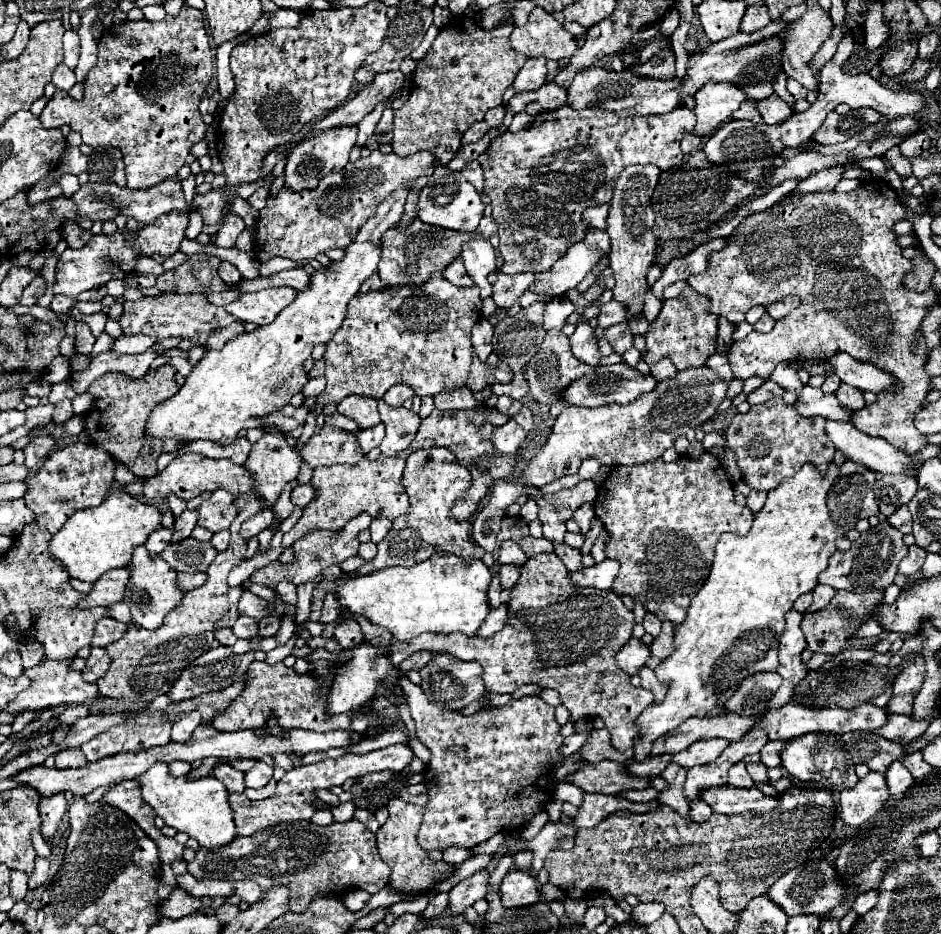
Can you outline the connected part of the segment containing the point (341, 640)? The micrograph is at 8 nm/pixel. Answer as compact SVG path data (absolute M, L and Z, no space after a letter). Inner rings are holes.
M347 619L347 621L339 623L339 625L335 627L333 637L335 637L337 643L339 643L341 647L345 647L345 649L363 643L363 631L361 631L361 627L359 627L359 623L357 623L355 619Z

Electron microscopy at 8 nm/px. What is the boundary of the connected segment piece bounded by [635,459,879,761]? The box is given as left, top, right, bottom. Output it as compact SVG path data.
M849 459L843 465L831 463L827 471L819 471L813 463L807 463L795 473L795 477L781 481L769 491L763 509L755 515L753 527L745 537L733 533L721 535L709 579L691 601L687 619L675 627L675 651L655 669L657 677L661 681L669 681L671 685L665 701L659 705L649 705L637 719L641 737L635 739L635 761L647 759L653 741L669 729L689 717L707 717L715 705L723 705L745 677L777 669L777 647L785 625L785 613L791 611L799 595L815 589L819 573L827 569L829 557L837 551L835 539L853 529L859 519L879 515L873 481L873 471Z

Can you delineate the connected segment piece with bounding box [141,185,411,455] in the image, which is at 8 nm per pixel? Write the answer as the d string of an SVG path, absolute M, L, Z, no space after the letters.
M399 185L377 205L373 219L367 219L355 241L345 247L345 257L341 261L331 261L327 269L317 269L307 289L299 291L295 301L285 307L273 323L227 341L221 351L207 351L193 367L179 393L153 409L147 423L147 443L141 455L149 451L149 443L155 437L209 439L225 447L237 439L237 433L249 417L267 415L287 405L295 393L303 391L309 381L303 371L303 361L311 357L317 343L329 341L335 335L347 315L349 299L359 291L361 283L377 271L381 237L401 221L409 191L409 185Z

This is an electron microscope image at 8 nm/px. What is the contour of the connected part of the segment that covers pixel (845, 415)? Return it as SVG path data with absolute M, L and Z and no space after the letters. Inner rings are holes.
M805 385L799 393L799 399L797 399L797 411L799 415L803 417L815 417L815 415L821 415L825 419L833 419L833 421L847 421L847 423L853 423L851 417L853 417L853 411L851 409L845 409L835 395L823 395L821 389L813 389L809 385Z

